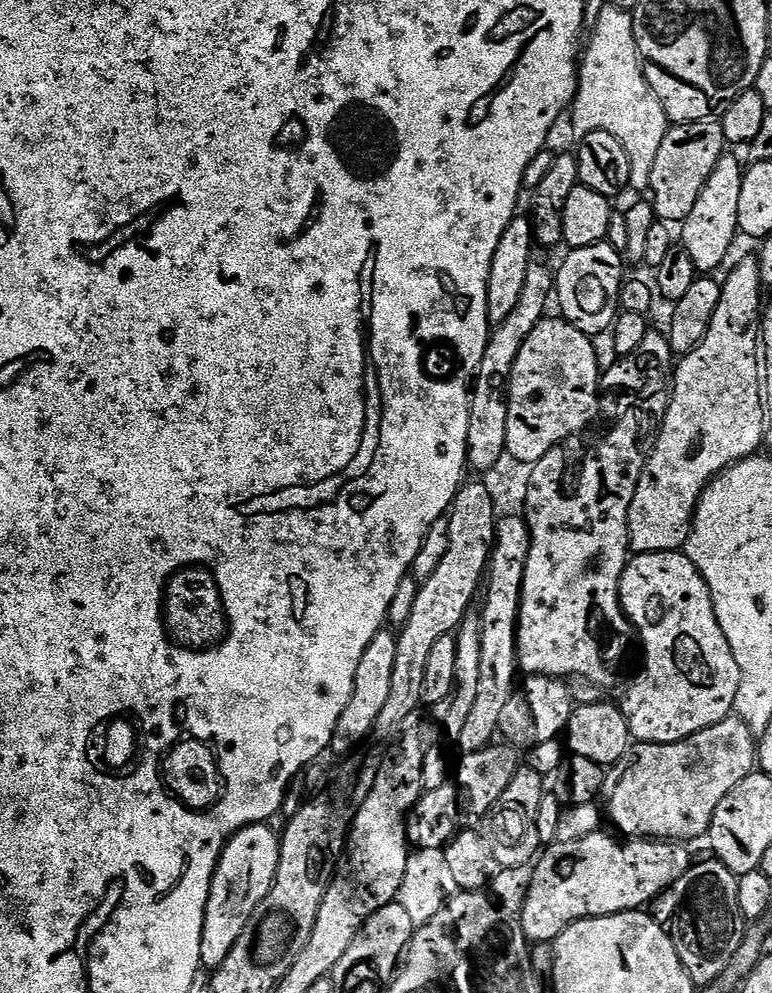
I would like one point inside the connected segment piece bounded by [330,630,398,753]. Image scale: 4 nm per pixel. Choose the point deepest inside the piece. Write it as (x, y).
(372, 683)

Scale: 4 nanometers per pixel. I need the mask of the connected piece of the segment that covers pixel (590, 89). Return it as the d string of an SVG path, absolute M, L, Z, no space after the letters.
M609 3L602 14L598 14L598 22L591 25L590 32L588 49L585 52L583 49L578 64L576 99L570 105L572 132L577 141L584 140L591 132L614 134L626 154L630 154L630 185L647 193L650 173L670 121L662 102L644 77L644 61L634 38L632 12Z

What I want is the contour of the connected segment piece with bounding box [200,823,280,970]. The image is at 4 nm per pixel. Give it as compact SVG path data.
M267 823L250 824L230 837L216 864L210 898L206 902L200 951L200 963L205 969L215 970L226 962L226 956L234 950L234 942L242 938L242 930L246 930L254 910L258 910L262 898L270 894L279 861L280 836Z

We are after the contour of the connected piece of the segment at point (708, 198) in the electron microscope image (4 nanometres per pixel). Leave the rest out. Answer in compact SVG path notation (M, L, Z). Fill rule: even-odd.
M725 154L714 166L714 174L710 174L706 186L702 189L702 195L694 205L694 210L682 222L684 237L682 243L693 258L693 264L697 273L712 274L715 268L724 264L724 259L732 252L732 243L740 232L738 226L738 201L742 195L742 178L746 168L740 160L732 154Z

